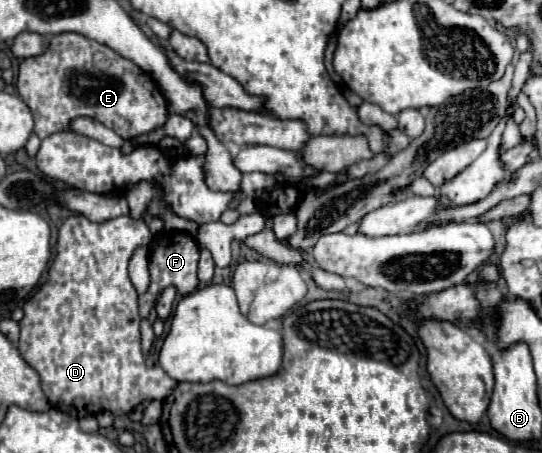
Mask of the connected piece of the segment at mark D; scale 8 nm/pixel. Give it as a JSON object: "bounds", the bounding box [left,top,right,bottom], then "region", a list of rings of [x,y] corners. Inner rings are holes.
{"bounds":[17,214,177,430],"region":[[[75,214],[75,216],[69,216],[63,226],[59,228],[59,236],[57,236],[57,256],[49,268],[49,278],[47,282],[41,286],[41,290],[23,306],[23,320],[19,322],[21,326],[21,338],[19,338],[19,344],[17,344],[17,350],[21,354],[21,358],[33,368],[37,370],[39,378],[41,378],[41,388],[47,396],[47,400],[51,402],[53,408],[65,412],[65,414],[71,414],[73,418],[83,418],[87,414],[99,414],[103,410],[109,410],[115,414],[115,428],[119,430],[127,430],[131,420],[127,418],[127,412],[133,410],[139,402],[143,400],[163,400],[167,398],[167,394],[171,394],[171,390],[175,390],[177,386],[177,380],[173,380],[161,366],[151,366],[147,368],[145,366],[145,358],[143,358],[143,352],[141,352],[141,344],[139,344],[139,314],[137,314],[137,292],[133,288],[133,284],[129,286],[129,276],[127,276],[127,262],[133,254],[133,250],[137,246],[147,246],[151,242],[153,234],[151,230],[147,228],[145,220],[133,220],[131,216],[119,216],[119,218],[113,218],[113,220],[107,220],[107,222],[91,222],[87,220],[85,216],[81,214]]]}

